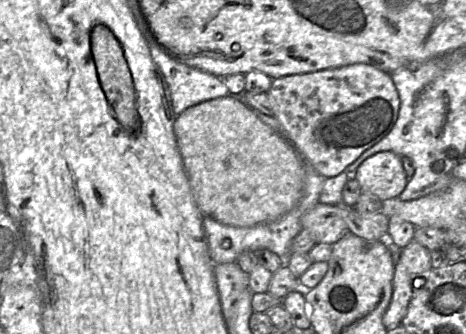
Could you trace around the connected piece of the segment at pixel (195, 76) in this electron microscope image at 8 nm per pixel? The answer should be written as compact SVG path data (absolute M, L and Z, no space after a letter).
M142 22L142 29L146 34L152 59L161 71L168 85L172 109L176 115L181 114L186 109L199 103L221 97L235 98L244 102L243 93L230 92L221 82L219 77L188 66L171 56L162 46L159 45L151 31L148 31L148 24L145 22Z

